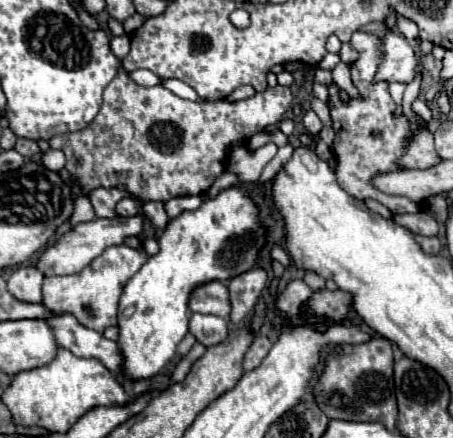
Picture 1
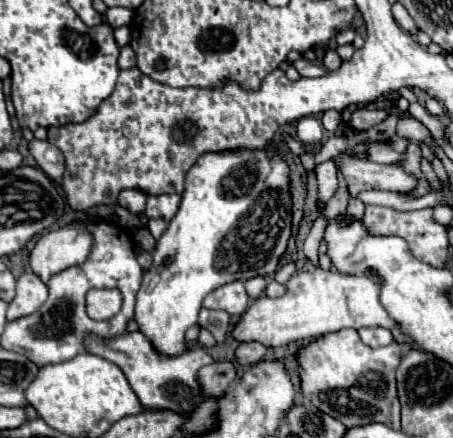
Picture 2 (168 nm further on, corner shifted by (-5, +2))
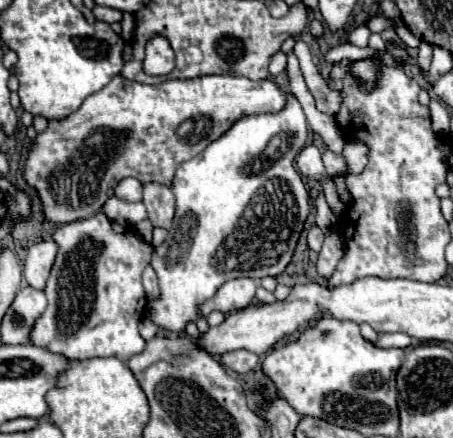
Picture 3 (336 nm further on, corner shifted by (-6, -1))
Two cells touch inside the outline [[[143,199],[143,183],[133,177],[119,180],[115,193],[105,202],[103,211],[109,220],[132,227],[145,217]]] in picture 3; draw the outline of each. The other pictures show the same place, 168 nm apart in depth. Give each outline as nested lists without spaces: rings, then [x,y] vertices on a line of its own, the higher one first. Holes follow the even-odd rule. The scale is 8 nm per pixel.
[[[133,177],[119,180],[114,193],[120,200],[125,202],[141,202],[143,199],[143,183]]]
[[[115,194],[105,202],[103,211],[109,220],[127,227],[136,225],[145,217],[142,201],[135,203],[125,202]]]

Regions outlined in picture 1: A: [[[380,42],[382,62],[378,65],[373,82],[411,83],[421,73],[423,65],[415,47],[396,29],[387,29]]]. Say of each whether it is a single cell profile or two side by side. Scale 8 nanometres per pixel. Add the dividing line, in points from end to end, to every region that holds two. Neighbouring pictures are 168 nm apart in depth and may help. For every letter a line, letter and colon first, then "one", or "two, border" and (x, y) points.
A: one

